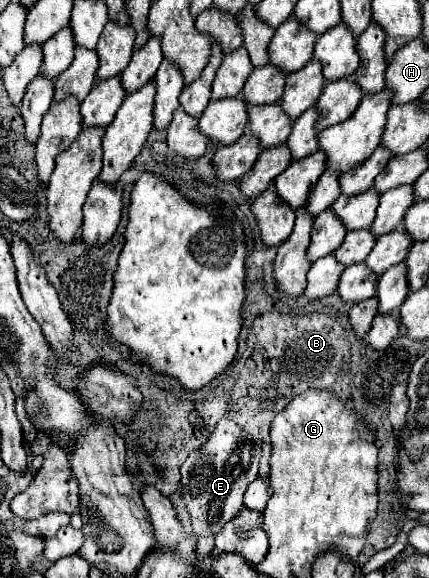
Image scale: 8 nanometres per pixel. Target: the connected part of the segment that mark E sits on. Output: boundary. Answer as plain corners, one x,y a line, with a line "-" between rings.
221,419
205,445
189,453
187,461
181,465
181,497
191,515
195,535
217,535
227,521
237,517
247,485
257,479
259,449
261,447
231,419

